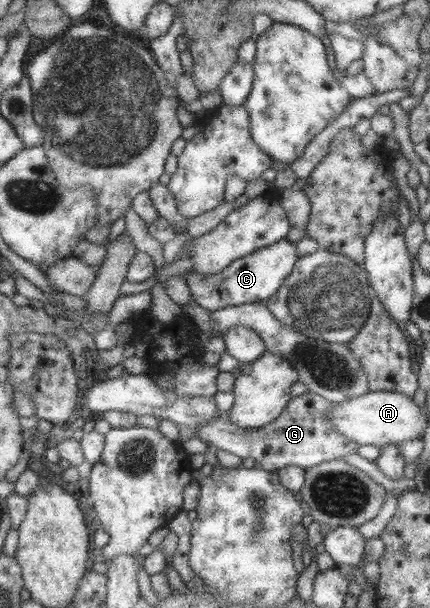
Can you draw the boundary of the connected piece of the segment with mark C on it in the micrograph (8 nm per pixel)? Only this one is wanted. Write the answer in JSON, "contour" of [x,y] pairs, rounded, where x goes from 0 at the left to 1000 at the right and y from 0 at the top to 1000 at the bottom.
{"contour":[[[658,390],[644,398],[630,398],[616,406],[586,413],[579,419],[544,426],[505,449],[470,454],[458,447],[435,447],[428,461],[453,498],[481,512],[500,512],[528,503],[612,497],[644,479],[644,474],[658,465],[660,456],[677,449],[693,428],[686,401]]]}

